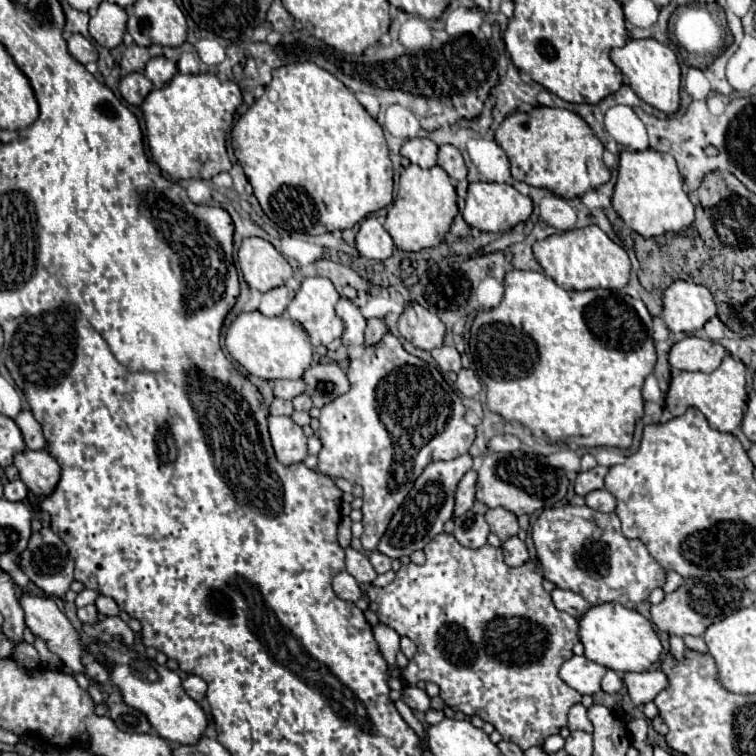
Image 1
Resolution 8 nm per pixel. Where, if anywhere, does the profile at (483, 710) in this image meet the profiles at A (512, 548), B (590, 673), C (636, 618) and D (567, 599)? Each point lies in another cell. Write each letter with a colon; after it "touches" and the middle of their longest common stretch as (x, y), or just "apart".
A: touches (509, 564)
B: touches (564, 680)
C: touches (578, 629)
D: touches (560, 609)

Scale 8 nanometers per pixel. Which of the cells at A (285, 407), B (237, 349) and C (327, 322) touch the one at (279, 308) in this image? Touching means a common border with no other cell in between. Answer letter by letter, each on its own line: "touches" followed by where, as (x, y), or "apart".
A: apart
B: touches (269, 316)
C: touches (290, 302)

